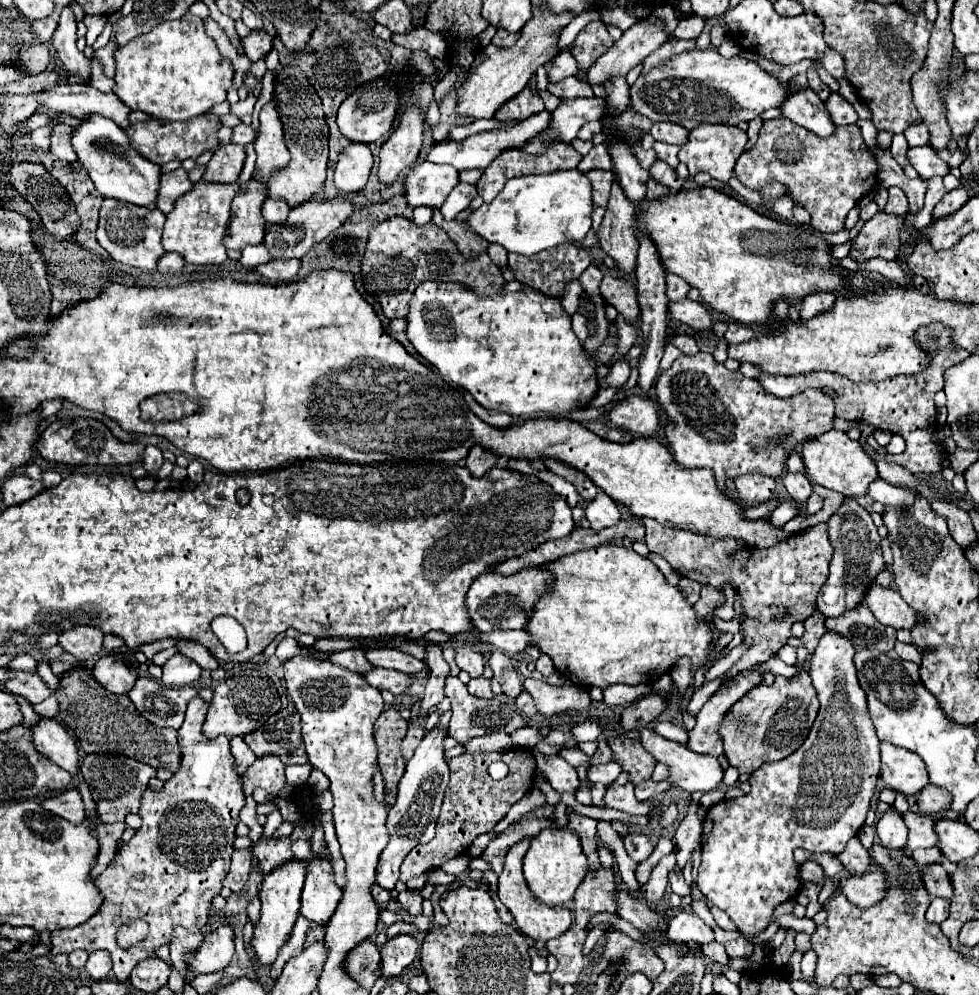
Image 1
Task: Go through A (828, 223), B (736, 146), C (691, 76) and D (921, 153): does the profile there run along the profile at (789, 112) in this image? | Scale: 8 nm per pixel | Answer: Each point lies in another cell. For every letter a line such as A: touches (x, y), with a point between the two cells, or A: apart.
A: touches (808, 129)
B: apart
C: touches (790, 92)
D: apart

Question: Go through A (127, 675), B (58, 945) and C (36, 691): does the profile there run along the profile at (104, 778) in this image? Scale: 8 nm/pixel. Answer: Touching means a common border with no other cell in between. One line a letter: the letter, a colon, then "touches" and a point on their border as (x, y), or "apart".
A: apart
B: touches (141, 800)
C: apart

